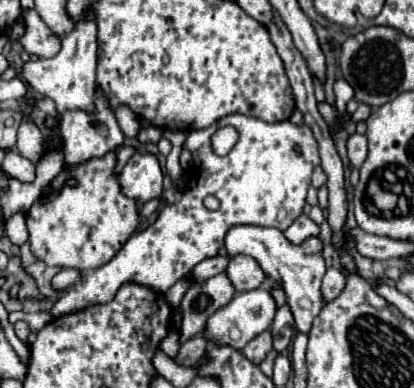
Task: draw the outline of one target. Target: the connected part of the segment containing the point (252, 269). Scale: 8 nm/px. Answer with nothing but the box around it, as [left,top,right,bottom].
[226,256,266,292]

